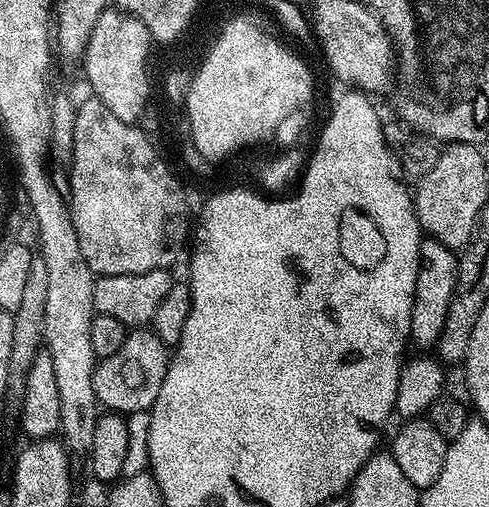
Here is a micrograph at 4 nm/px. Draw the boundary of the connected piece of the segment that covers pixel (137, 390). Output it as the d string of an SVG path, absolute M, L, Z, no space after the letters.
M148 327L126 331L123 346L119 346L115 354L100 357L97 361L93 385L98 405L110 412L122 414L148 412L155 398L159 398L159 386L163 386L170 359L170 349Z

